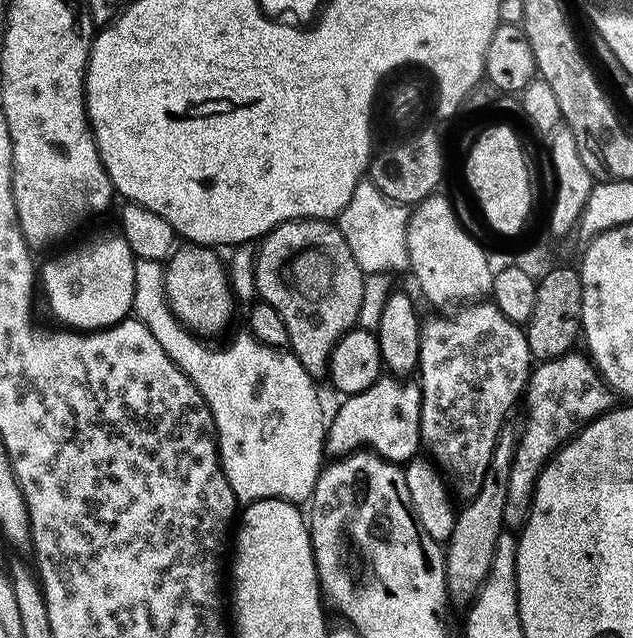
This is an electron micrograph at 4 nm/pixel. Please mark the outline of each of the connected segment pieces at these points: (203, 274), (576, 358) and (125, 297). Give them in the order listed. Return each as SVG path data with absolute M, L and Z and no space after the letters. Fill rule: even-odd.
M189 243L177 247L168 257L164 269L164 289L168 295L168 305L180 319L185 328L189 328L201 338L216 336L232 320L232 315L238 309L237 301L230 291L230 272L215 256L208 246ZM188 247L188 248L184 248Z
M573 350L567 356L537 363L528 377L526 401L528 413L524 416L520 441L514 454L510 470L510 490L504 511L504 522L509 529L519 530L528 518L532 502L532 491L540 471L556 453L592 420L611 412L614 407L614 393L600 375L596 365L587 355Z
M119 234L108 236L105 240L92 240L89 244L80 244L53 260L48 260L38 272L38 284L42 289L42 300L48 303L48 312L57 320L57 325L68 330L81 332L99 332L101 328L109 328L129 319L134 302L134 266L136 257L132 255L130 246Z

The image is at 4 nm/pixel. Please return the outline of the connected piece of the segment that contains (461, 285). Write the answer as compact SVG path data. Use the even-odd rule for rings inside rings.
M441 194L427 196L411 209L408 217L408 233L406 246L408 247L408 263L411 275L416 275L420 283L420 292L432 304L437 304L437 309L444 310L447 304L459 305L461 302L476 302L487 297L492 291L493 265L488 265L488 256L484 248L460 225L456 217L456 208Z

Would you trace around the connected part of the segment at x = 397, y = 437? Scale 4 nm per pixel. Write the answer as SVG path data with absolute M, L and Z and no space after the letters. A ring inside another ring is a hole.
M384 374L374 386L341 401L340 409L333 416L331 413L326 424L324 451L329 457L371 450L384 460L403 465L421 451L420 385L415 379Z

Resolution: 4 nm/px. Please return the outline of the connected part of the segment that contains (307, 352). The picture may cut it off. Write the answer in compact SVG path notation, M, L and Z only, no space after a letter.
M287 220L259 241L256 295L274 306L286 326L288 348L313 378L327 377L332 347L357 327L365 275L332 220Z

